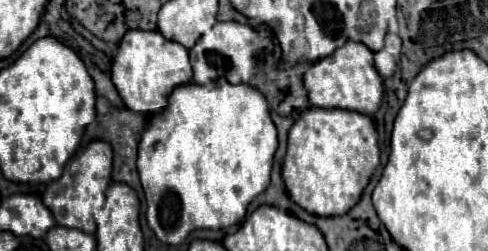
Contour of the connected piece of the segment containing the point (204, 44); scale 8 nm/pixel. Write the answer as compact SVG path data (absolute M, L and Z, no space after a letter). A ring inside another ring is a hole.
M234 21L226 23L216 23L208 33L204 33L196 45L190 49L190 61L194 69L194 81L196 83L208 83L218 77L226 77L230 83L250 83L254 69L256 69L256 59L254 55L262 51L264 47L270 47L266 33L254 31L248 25L240 25Z

